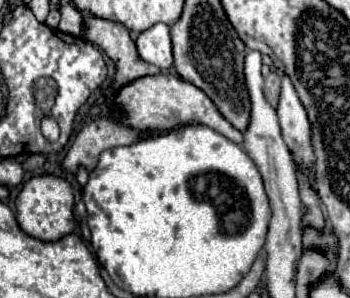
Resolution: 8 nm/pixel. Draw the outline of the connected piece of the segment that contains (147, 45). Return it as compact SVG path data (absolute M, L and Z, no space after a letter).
M165 23L149 27L137 37L135 43L143 61L157 65L159 69L169 69L173 65L171 37L169 37L169 27Z

